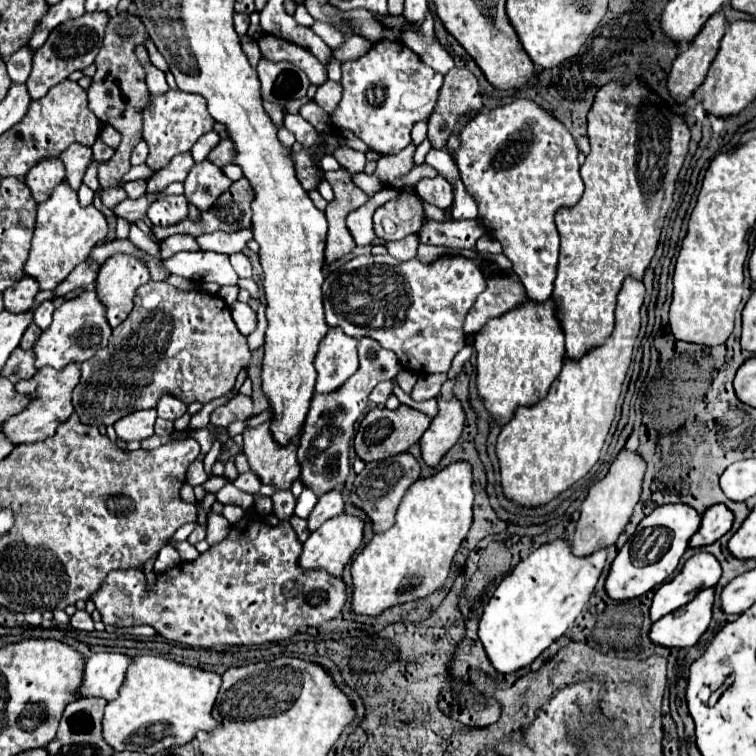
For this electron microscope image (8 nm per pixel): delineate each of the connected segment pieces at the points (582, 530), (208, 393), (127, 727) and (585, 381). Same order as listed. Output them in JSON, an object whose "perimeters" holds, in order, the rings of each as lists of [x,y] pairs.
{"perimeters":[[[[623,449],[617,455],[613,465],[609,467],[609,473],[589,489],[585,501],[581,503],[581,519],[577,521],[577,529],[571,539],[571,553],[575,553],[577,557],[587,557],[589,553],[595,553],[599,549],[617,543],[639,501],[643,473],[645,473],[645,461],[637,453]]],[[[149,281],[135,293],[135,307],[129,317],[113,329],[109,345],[99,349],[91,361],[81,363],[81,379],[73,391],[73,407],[85,425],[113,425],[119,417],[141,409],[157,407],[161,395],[173,395],[183,403],[209,403],[231,391],[237,375],[251,361],[247,337],[239,333],[231,319],[229,305],[207,291],[179,291],[169,283]]],[[[159,655],[135,657],[125,673],[119,697],[105,707],[103,739],[113,751],[141,751],[147,755],[173,745],[185,745],[197,731],[215,729],[211,709],[219,685],[221,677],[217,673],[179,665]]],[[[627,277],[617,295],[615,331],[605,345],[591,349],[581,361],[565,361],[547,397],[531,407],[519,407],[497,437],[497,459],[503,495],[517,507],[541,507],[585,477],[597,463],[605,437],[615,417],[621,383],[631,365],[635,339],[639,335],[639,309],[645,287]]]]}

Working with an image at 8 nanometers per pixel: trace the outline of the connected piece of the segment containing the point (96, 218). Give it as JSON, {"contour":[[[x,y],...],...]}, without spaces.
{"contour":[[[61,183],[49,197],[49,201],[37,207],[37,225],[23,271],[27,277],[39,283],[41,291],[55,289],[55,285],[59,285],[59,281],[63,281],[75,269],[75,265],[79,265],[79,261],[85,261],[89,257],[91,249],[101,243],[105,235],[107,221],[103,213],[93,205],[83,209],[77,201],[77,193],[67,183]]]}

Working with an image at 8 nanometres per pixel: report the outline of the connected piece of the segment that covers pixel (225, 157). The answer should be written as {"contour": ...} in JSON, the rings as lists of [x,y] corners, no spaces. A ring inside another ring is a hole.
{"contour":[[[223,137],[217,147],[211,149],[211,153],[207,155],[207,161],[211,161],[217,167],[225,167],[231,163],[231,143],[227,141],[227,137]]]}

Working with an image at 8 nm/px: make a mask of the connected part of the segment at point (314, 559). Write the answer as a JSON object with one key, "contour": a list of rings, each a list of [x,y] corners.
{"contour":[[[337,515],[331,521],[325,521],[309,539],[303,543],[303,551],[299,555],[301,569],[323,569],[331,577],[341,577],[343,567],[351,561],[355,551],[361,547],[363,541],[363,523],[351,515]]]}

